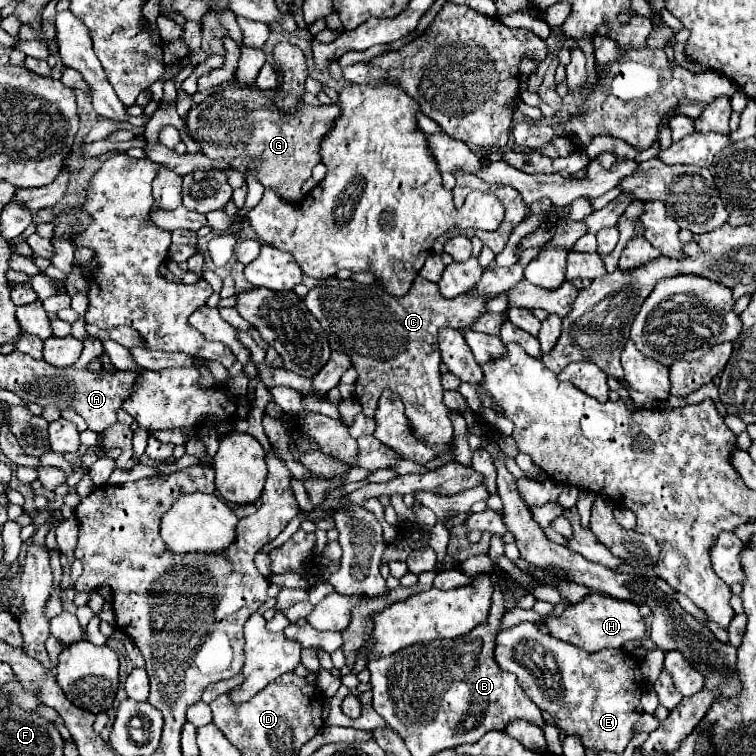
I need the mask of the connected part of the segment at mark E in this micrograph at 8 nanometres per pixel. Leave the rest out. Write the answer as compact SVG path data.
M519 623L497 635L495 661L517 675L525 695L555 719L567 735L577 735L585 749L623 755L639 721L643 677L639 661L623 649L587 653L543 631L537 623Z

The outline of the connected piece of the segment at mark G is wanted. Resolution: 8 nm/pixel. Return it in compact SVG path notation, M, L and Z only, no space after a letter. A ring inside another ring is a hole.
M229 85L213 95L209 95L205 101L193 105L185 117L185 127L205 157L209 157L213 161L223 159L223 161L231 163L239 173L245 173L245 169L249 169L249 165L255 163L257 179L265 189L273 189L279 197L283 197L283 201L301 201L305 195L301 191L301 187L311 177L311 169L319 163L319 141L321 141L323 133L327 133L327 129L331 129L335 117L339 115L339 107L335 103L313 107L313 105L301 101L301 103L297 103L295 113L283 111L283 121L281 121L279 107L275 103L275 93L277 91L271 91L271 89L263 91L257 87L245 89L245 87Z

